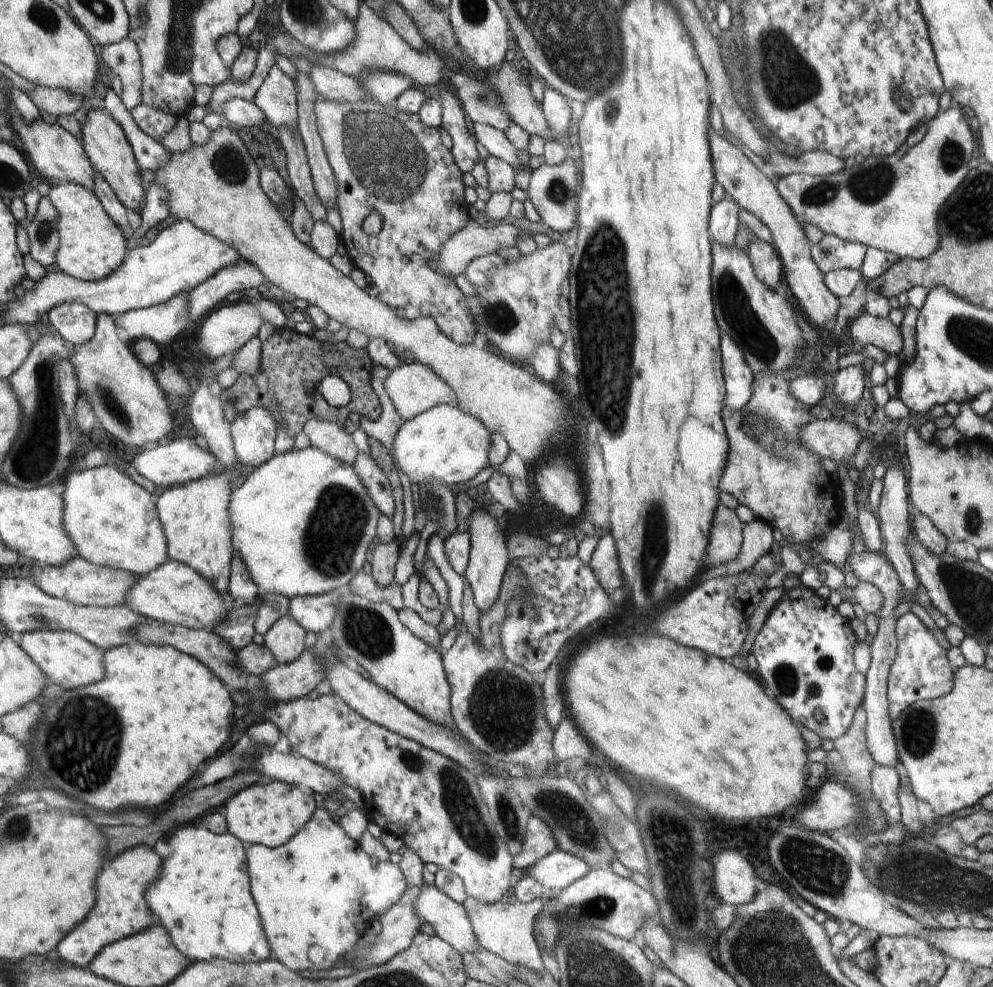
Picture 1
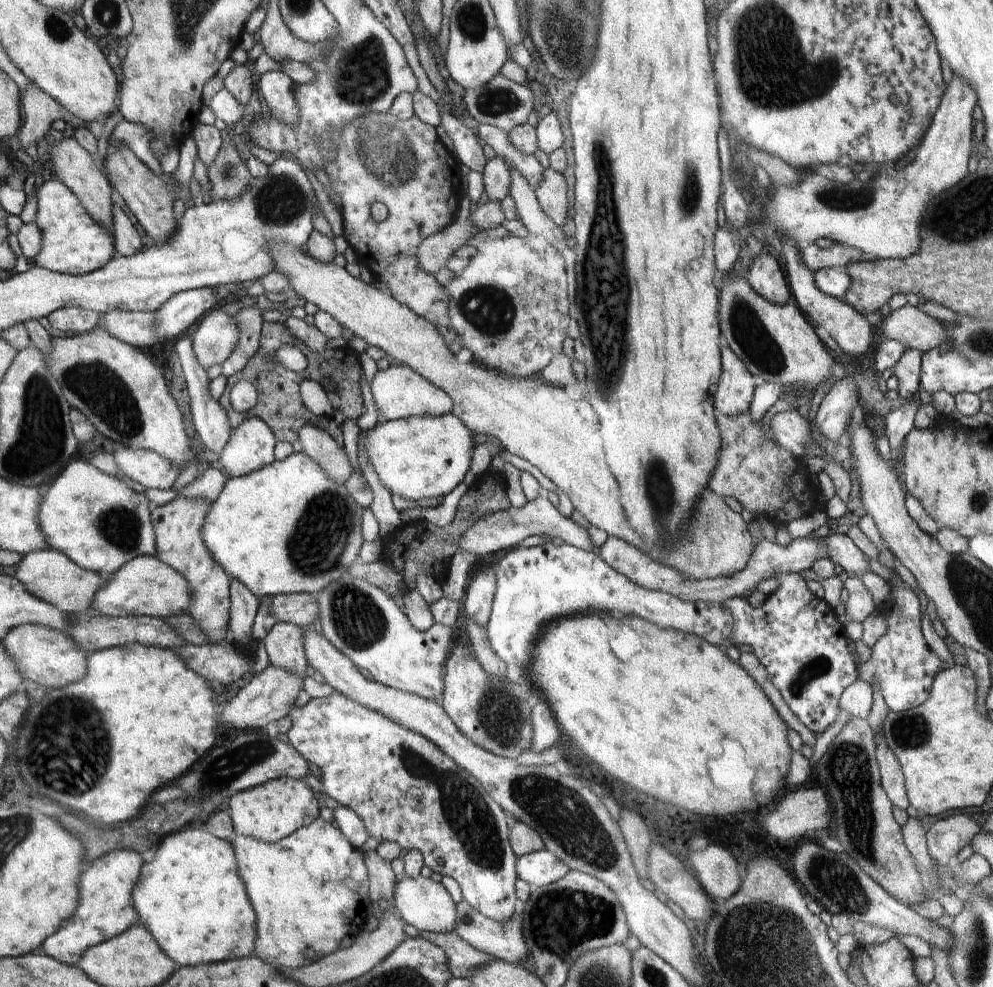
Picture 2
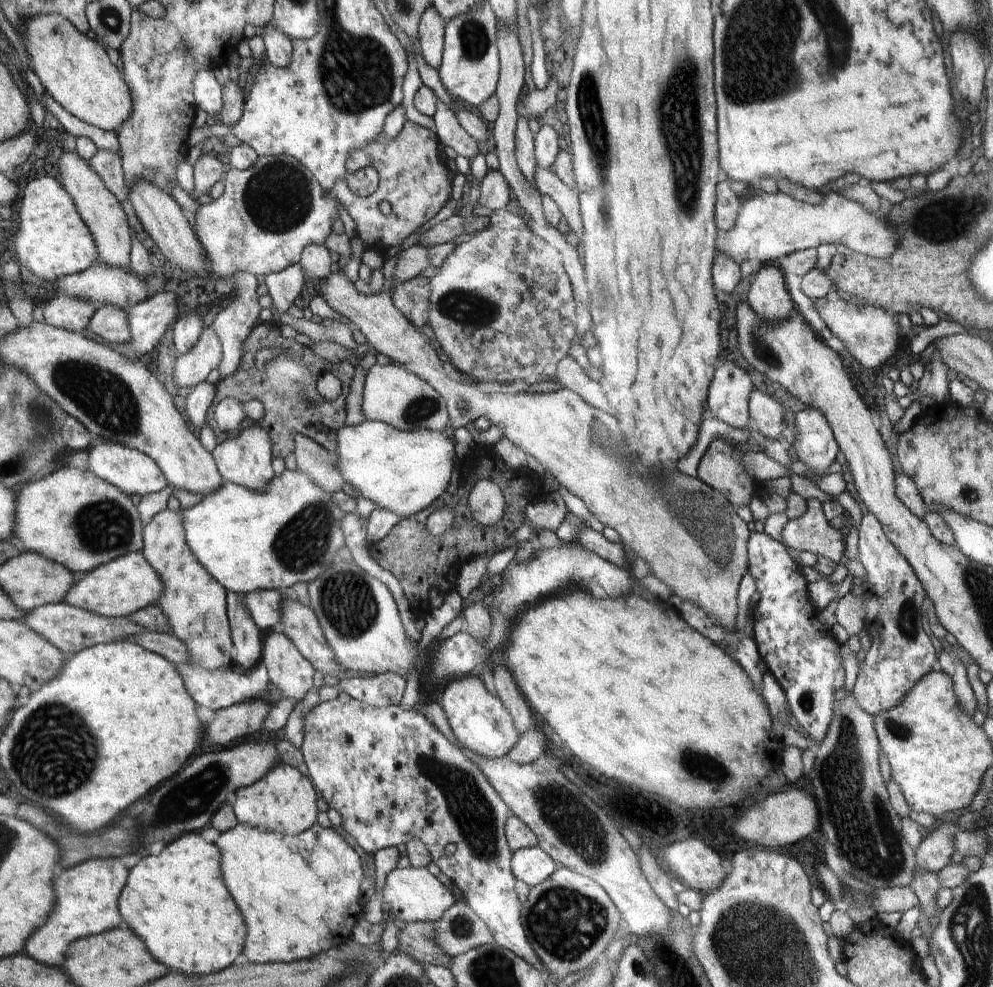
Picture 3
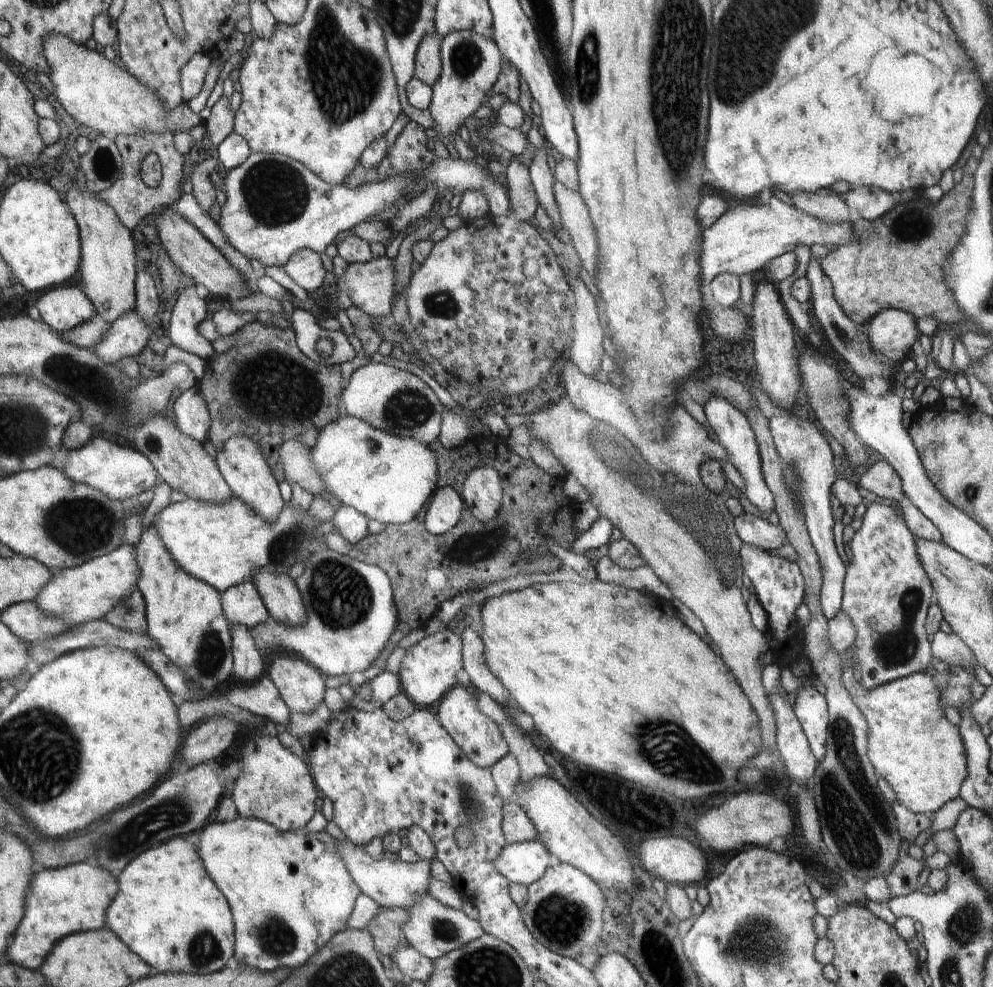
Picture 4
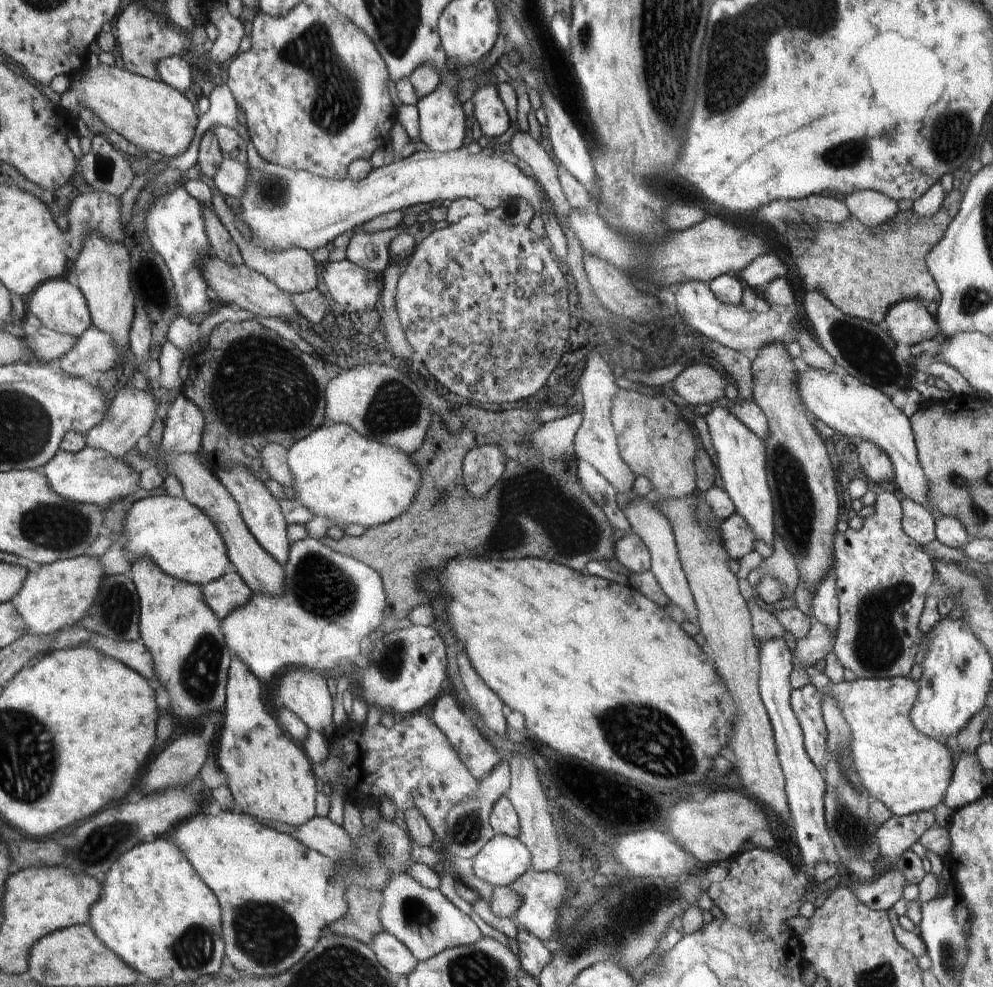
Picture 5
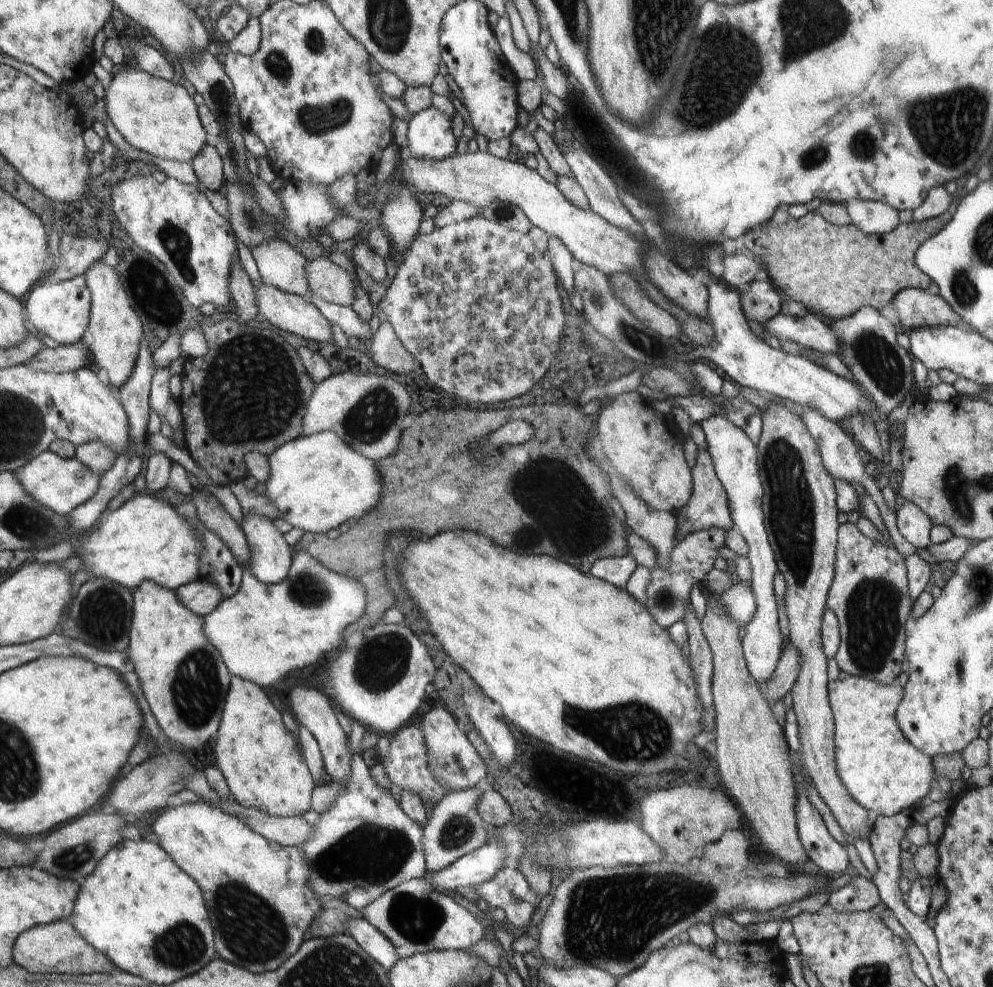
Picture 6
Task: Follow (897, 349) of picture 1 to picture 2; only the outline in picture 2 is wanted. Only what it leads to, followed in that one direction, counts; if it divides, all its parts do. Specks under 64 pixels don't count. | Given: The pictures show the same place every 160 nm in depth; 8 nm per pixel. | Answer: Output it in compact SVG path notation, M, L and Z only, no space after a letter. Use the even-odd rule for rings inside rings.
M908 304L883 316L877 328L883 341L896 341L922 353L950 340L938 319Z

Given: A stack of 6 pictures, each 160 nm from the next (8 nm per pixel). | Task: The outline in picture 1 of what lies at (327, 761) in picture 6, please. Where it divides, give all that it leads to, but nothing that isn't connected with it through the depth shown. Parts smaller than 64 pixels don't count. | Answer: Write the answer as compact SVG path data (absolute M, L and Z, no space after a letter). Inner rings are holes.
M290 614L281 616L263 636L268 650L282 663L294 662L305 649L307 631Z

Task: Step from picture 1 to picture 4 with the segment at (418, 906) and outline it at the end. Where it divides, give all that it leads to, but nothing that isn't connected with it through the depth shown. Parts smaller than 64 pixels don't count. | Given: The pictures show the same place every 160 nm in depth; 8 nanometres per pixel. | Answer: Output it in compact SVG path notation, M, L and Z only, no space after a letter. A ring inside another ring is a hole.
M337 840L334 846L339 850L342 860L350 871L354 882L357 882L360 892L370 896L374 902L381 907L400 907L405 911L414 906L418 897L428 893L431 874L429 863L426 861L416 861L407 863L403 860L382 859L373 860L368 854L362 851L361 845Z

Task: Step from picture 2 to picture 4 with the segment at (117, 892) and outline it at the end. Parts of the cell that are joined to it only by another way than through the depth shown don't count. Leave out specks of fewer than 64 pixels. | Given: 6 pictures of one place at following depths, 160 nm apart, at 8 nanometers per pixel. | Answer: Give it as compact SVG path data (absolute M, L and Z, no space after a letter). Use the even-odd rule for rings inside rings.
M86 862L40 870L30 883L24 918L12 936L3 960L38 971L61 938L106 927L106 911L117 895L118 887L117 879L107 870Z

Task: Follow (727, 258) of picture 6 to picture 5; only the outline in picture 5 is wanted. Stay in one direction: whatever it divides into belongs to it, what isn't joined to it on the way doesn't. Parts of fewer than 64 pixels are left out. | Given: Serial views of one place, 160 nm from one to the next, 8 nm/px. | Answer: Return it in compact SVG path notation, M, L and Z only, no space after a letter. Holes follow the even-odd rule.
M774 251L755 258L744 270L737 272L738 278L751 289L760 291L775 278L785 277L787 267Z

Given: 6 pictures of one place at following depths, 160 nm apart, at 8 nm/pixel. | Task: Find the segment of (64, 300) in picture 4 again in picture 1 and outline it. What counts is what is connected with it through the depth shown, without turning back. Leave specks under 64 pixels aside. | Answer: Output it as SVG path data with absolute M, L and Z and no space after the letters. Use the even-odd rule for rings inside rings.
M63 302L48 311L53 328L74 347L87 343L95 335L96 315L90 307L77 302Z

